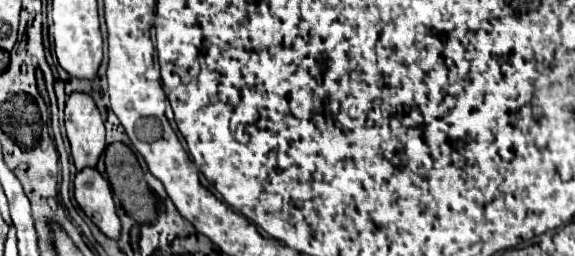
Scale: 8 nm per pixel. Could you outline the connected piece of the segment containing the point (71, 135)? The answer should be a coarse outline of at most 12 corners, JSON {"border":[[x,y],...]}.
{"border":[[88,94],[66,102],[66,134],[78,170],[106,148],[104,122]]}

